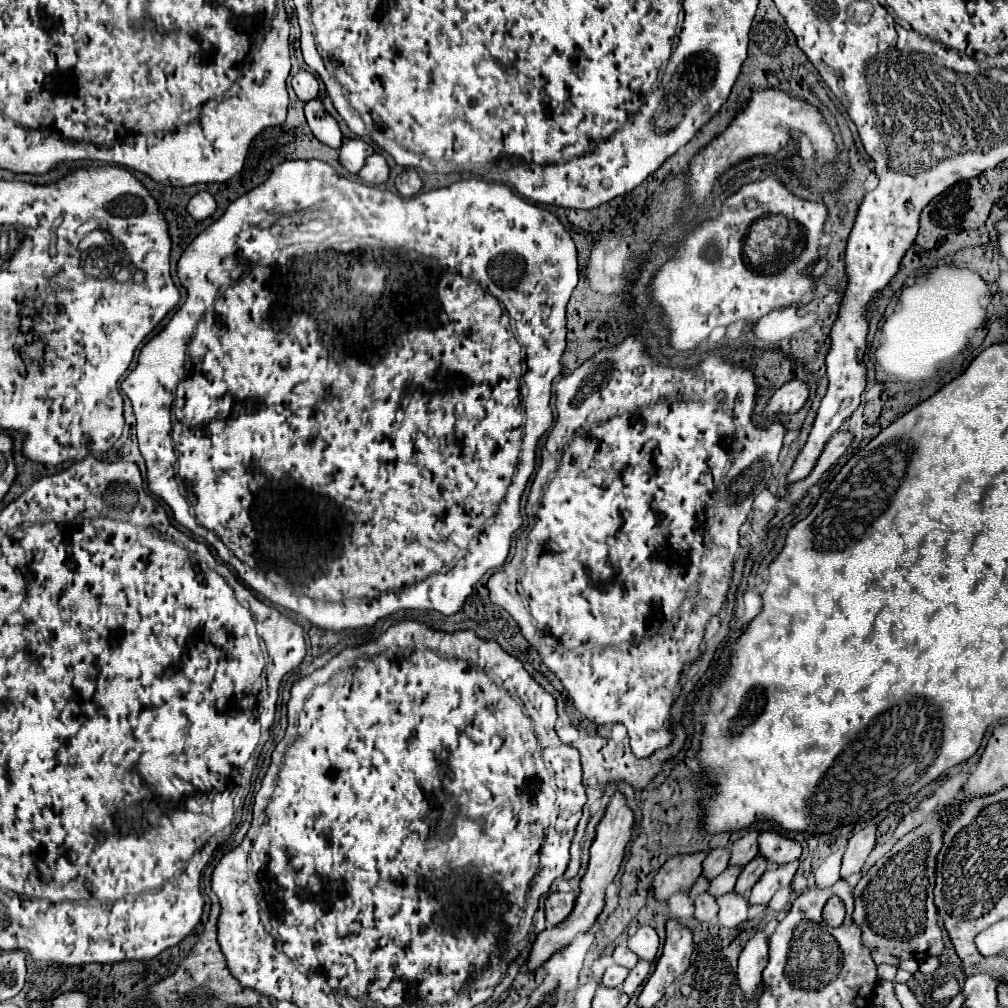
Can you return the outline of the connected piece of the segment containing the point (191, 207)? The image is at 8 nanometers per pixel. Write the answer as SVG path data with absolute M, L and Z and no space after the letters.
M198 192L188 202L188 214L194 220L206 220L206 218L210 218L214 214L214 210L216 210L216 202L208 192Z

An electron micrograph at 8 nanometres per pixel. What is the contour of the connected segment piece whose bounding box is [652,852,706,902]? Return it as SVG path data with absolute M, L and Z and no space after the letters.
M706 852L688 854L688 856L674 856L664 862L664 866L654 876L654 898L658 902L668 902L680 890L690 890L692 884L698 880L702 872L702 860Z

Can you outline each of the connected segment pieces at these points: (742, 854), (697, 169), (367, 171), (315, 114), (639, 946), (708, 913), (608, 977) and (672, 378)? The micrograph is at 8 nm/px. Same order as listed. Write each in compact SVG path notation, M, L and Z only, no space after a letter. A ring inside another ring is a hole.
M748 832L740 840L736 840L730 848L730 866L744 866L752 858L756 858L756 838L758 832Z
M756 90L750 98L750 102L746 104L746 108L734 118L734 122L728 126L728 130L724 134L720 134L714 142L710 142L698 156L694 156L694 160L690 162L690 170L688 170L688 186L692 190L692 196L696 200L696 204L702 204L706 200L706 196L712 190L712 184L716 182L716 178L726 172L730 166L734 166L736 162L748 158L748 156L758 156L758 154L776 154L780 148L784 148L790 142L790 130L798 130L802 134L808 134L808 138L814 144L816 156L826 160L834 160L836 154L836 146L834 146L834 138L832 132L828 128L828 124L824 124L822 114L796 98L790 98L786 92L782 90Z
M372 154L366 160L364 168L358 172L358 176L368 184L376 184L376 186L384 184L388 180L388 164L386 164L384 156L382 154Z
M314 98L312 102L306 102L304 106L304 112L306 112L306 120L308 120L308 126L310 130L314 132L314 136L328 144L330 148L340 148L342 144L342 132L340 132L340 126L338 122L324 110L322 102L318 98Z
M640 926L636 934L628 938L628 948L638 954L640 960L652 962L658 954L658 934L652 926Z
M708 892L700 894L694 900L694 918L698 922L714 922L716 914L718 914L718 904L716 904L716 900Z
M614 964L614 966L610 966L610 968L604 972L602 984L604 984L606 988L620 988L622 982L626 980L626 976L628 976L628 970L626 970L624 966Z
M626 338L620 346L602 348L594 358L584 362L570 376L562 378L556 384L558 420L556 420L556 426L552 428L552 432L548 436L548 444L542 450L542 456L544 456L542 468L544 470L542 470L542 474L536 474L536 480L534 480L534 486L532 486L532 492L530 492L530 498L526 504L526 514L530 520L528 534L518 538L516 554L514 554L510 566L498 570L488 580L490 600L494 604L502 606L504 610L508 610L510 616L518 622L522 636L538 650L546 668L568 690L568 696L572 698L574 706L588 720L592 720L596 724L616 724L616 722L624 724L628 728L632 752L636 758L648 758L654 750L668 746L672 740L670 730L668 730L670 706L674 702L672 690L680 682L686 662L692 662L700 656L702 630L706 626L706 608L710 608L716 614L716 612L720 612L722 602L726 600L724 592L728 592L728 582L730 582L730 574L732 574L732 558L740 546L738 528L744 524L748 512L752 510L754 496L758 496L766 488L766 482L772 476L772 464L776 464L780 448L782 448L782 440L784 440L786 430L780 422L772 422L772 424L762 426L762 428L756 428L750 422L750 416L754 410L754 398L756 398L754 374L750 370L740 370L740 368L728 364L726 360L722 360L718 356L706 358L700 364L700 368L696 368L696 370L678 370L678 368L666 368L666 366L658 366L658 364L650 362L650 358L644 354L642 342L636 338ZM694 372L700 372L700 378L694 378L692 376ZM690 380L696 384L692 388L694 394L708 394L708 400L700 400L700 398L688 400L688 394L692 390L688 390L686 384ZM552 456L556 456L558 458L556 464L560 464L554 478L552 478L552 470L550 470L552 468ZM714 490L716 490L716 518L720 518L720 522L716 522L716 526L712 526L712 530L708 530L708 554L706 554L704 526L708 522L708 506L710 506L710 500L714 496ZM702 556L704 558L712 556L712 570L710 568L706 570ZM698 578L700 578L700 588L710 590L710 594L706 596L708 606L700 606L700 610L690 610L688 614L680 614L684 600L688 598L690 588L696 586Z

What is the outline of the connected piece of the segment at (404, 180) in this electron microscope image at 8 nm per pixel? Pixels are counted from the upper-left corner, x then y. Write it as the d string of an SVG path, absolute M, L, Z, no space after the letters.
M408 168L404 172L400 172L396 176L396 190L404 196L404 198L412 198L420 192L422 188L422 180L418 176L418 172L414 168Z

